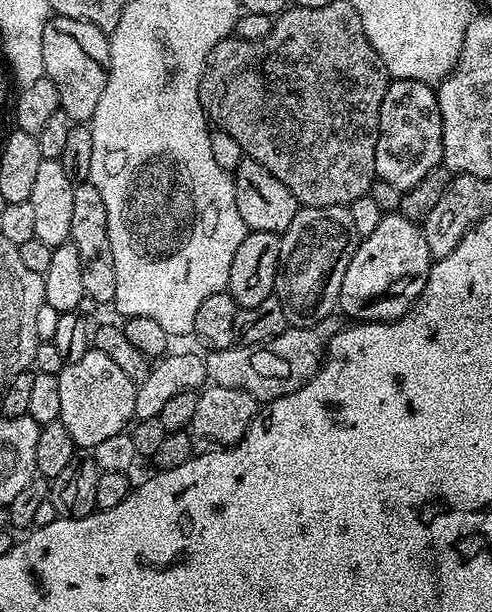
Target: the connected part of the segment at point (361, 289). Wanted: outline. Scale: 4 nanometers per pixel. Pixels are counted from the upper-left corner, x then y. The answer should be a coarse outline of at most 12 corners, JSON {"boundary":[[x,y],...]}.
{"boundary":[[400,211],[360,238],[340,312],[397,320],[429,278],[424,228]]}

